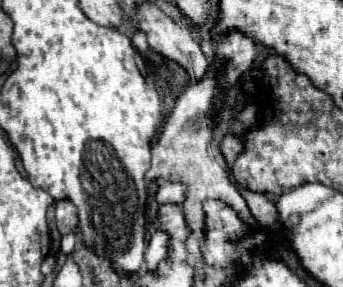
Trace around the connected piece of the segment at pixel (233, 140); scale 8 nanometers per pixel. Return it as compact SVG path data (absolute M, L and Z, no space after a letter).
M229 133L229 135L223 137L223 141L221 141L221 153L223 153L223 157L225 157L229 167L235 163L235 159L237 159L237 155L241 151L243 151L243 143L241 143L241 139L237 135Z

